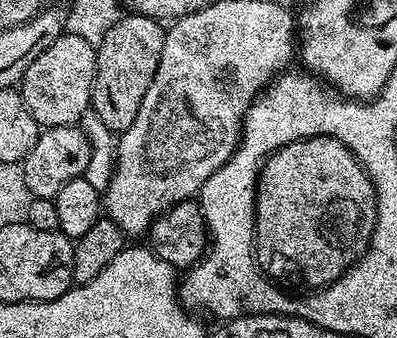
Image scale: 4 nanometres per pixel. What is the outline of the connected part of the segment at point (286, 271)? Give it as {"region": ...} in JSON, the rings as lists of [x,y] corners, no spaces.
{"region":[[[303,138],[294,140],[291,144],[279,148],[274,154],[269,155],[261,165],[261,174],[257,178],[255,216],[257,217],[255,253],[261,273],[281,284],[290,282],[293,286],[309,284],[311,288],[320,288],[322,286],[329,286],[339,276],[346,274],[365,255],[365,250],[369,246],[369,241],[375,228],[375,220],[377,219],[377,193],[373,187],[373,182],[369,179],[368,172],[361,166],[361,161],[339,140],[334,138]]]}

